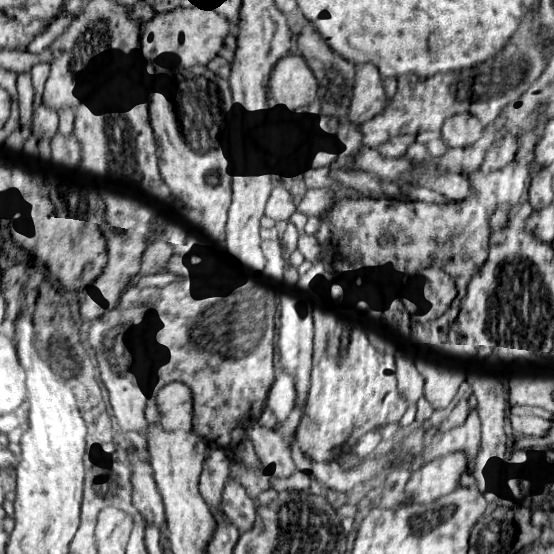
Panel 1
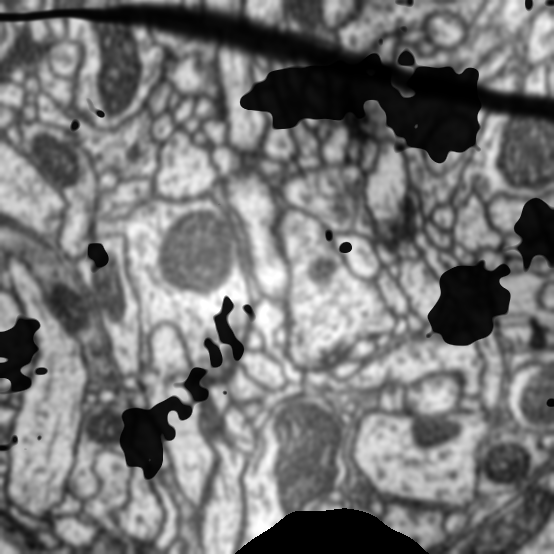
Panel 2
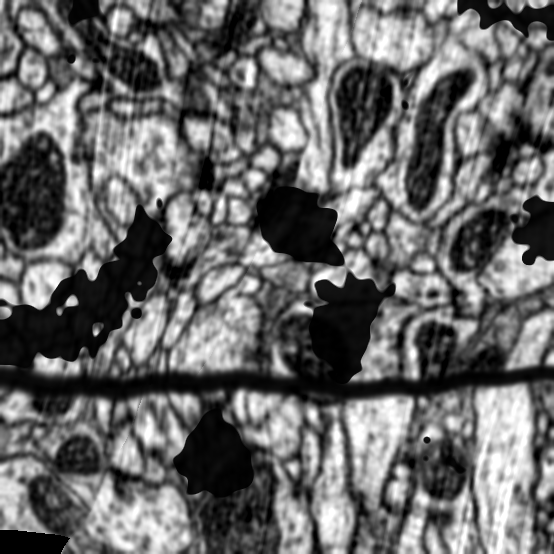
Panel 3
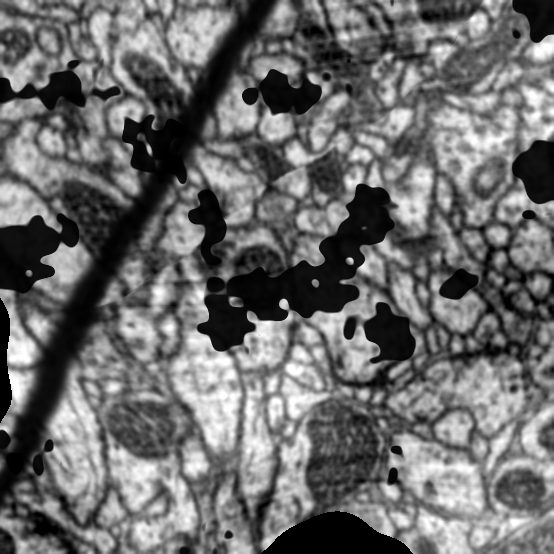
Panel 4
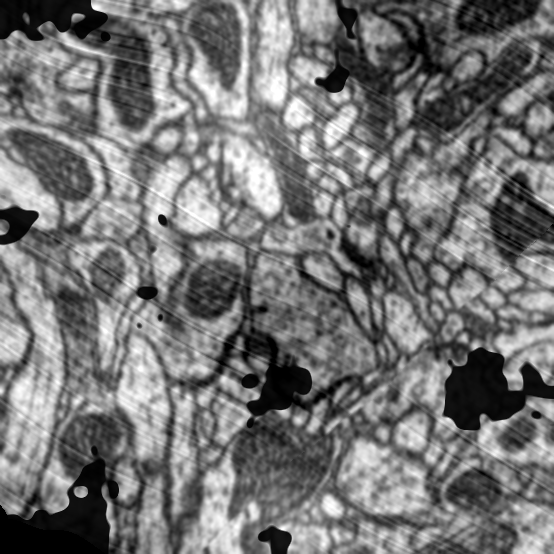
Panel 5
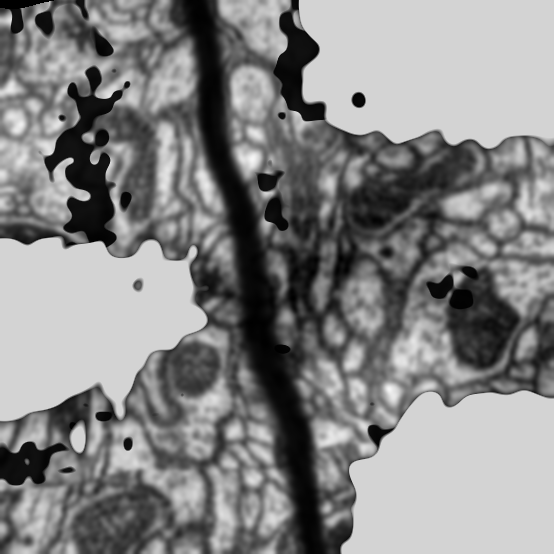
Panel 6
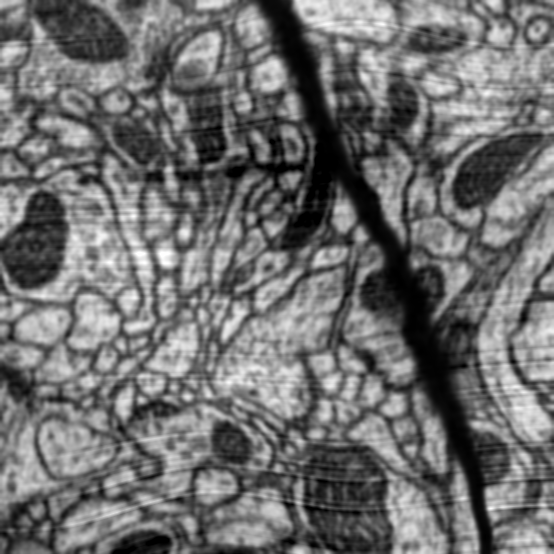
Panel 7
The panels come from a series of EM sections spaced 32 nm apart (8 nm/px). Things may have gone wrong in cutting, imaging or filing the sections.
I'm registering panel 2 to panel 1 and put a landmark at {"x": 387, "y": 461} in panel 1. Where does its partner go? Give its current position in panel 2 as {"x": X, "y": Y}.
{"x": 382, "y": 370}

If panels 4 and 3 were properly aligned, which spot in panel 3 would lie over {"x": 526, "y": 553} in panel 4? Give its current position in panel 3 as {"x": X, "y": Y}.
{"x": 69, "y": 518}

